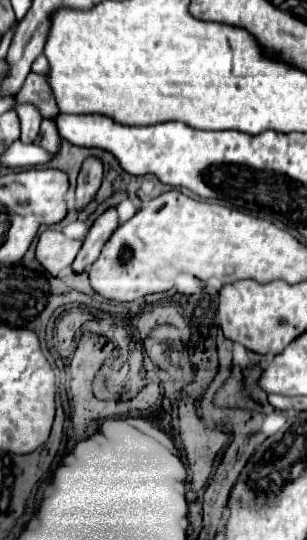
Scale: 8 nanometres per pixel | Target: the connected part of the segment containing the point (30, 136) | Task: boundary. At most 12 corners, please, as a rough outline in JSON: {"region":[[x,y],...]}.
{"region":[[18,105],[20,139],[34,143],[42,121],[36,105]]}

